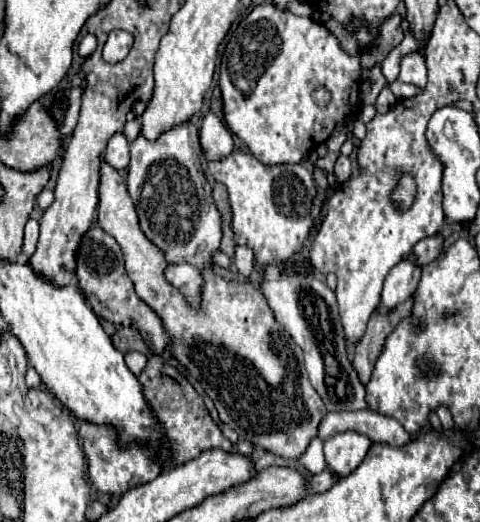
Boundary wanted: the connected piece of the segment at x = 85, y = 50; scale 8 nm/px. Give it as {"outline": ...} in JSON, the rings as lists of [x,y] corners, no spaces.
{"outline":[[[85,35],[83,39],[81,39],[81,43],[79,43],[79,55],[85,59],[85,57],[89,57],[93,51],[95,51],[95,47],[97,47],[97,39],[95,39],[95,35]]]}

